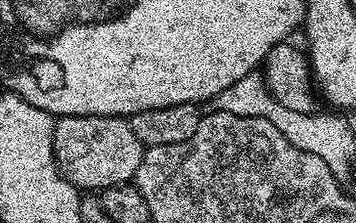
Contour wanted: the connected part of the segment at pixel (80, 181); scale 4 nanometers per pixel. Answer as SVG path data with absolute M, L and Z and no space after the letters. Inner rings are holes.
M72 116L59 117L54 124L54 158L58 162L58 171L77 186L82 192L101 192L113 186L125 186L133 183L136 172L140 168L143 144L132 132L129 121L125 117L112 116Z

